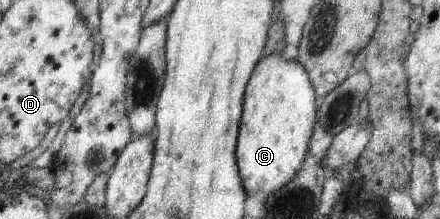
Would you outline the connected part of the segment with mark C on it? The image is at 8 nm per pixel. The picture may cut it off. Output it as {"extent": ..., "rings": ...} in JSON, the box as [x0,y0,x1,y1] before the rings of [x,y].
{"extent":[237,51,321,203],"rings":[[[282,51],[264,54],[251,75],[246,87],[237,148],[237,164],[241,176],[245,176],[245,192],[263,203],[291,184],[301,172],[321,110],[317,107],[311,74],[301,62],[283,58]]]}

